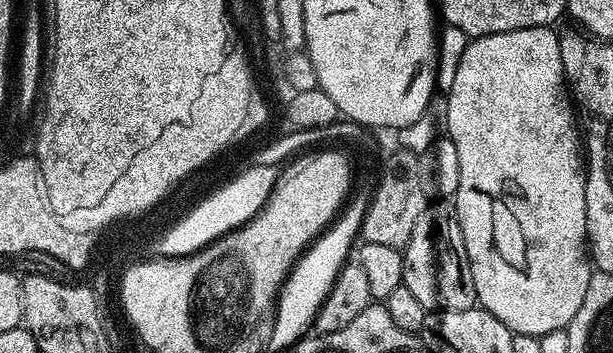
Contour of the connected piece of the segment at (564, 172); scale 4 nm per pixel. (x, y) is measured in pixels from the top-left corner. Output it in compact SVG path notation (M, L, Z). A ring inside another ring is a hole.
M541 25L516 31L504 31L496 35L484 35L471 40L470 46L460 59L456 80L445 94L446 133L456 143L460 158L460 187L454 192L453 202L460 219L460 231L464 231L464 247L468 251L468 263L472 267L472 283L476 283L478 305L491 313L500 323L510 328L511 333L527 333L542 337L548 331L565 329L580 311L584 294L592 272L592 258L588 252L586 235L586 170L584 164L584 141L580 136L580 121L568 92L564 63L560 59L559 34L553 28Z

